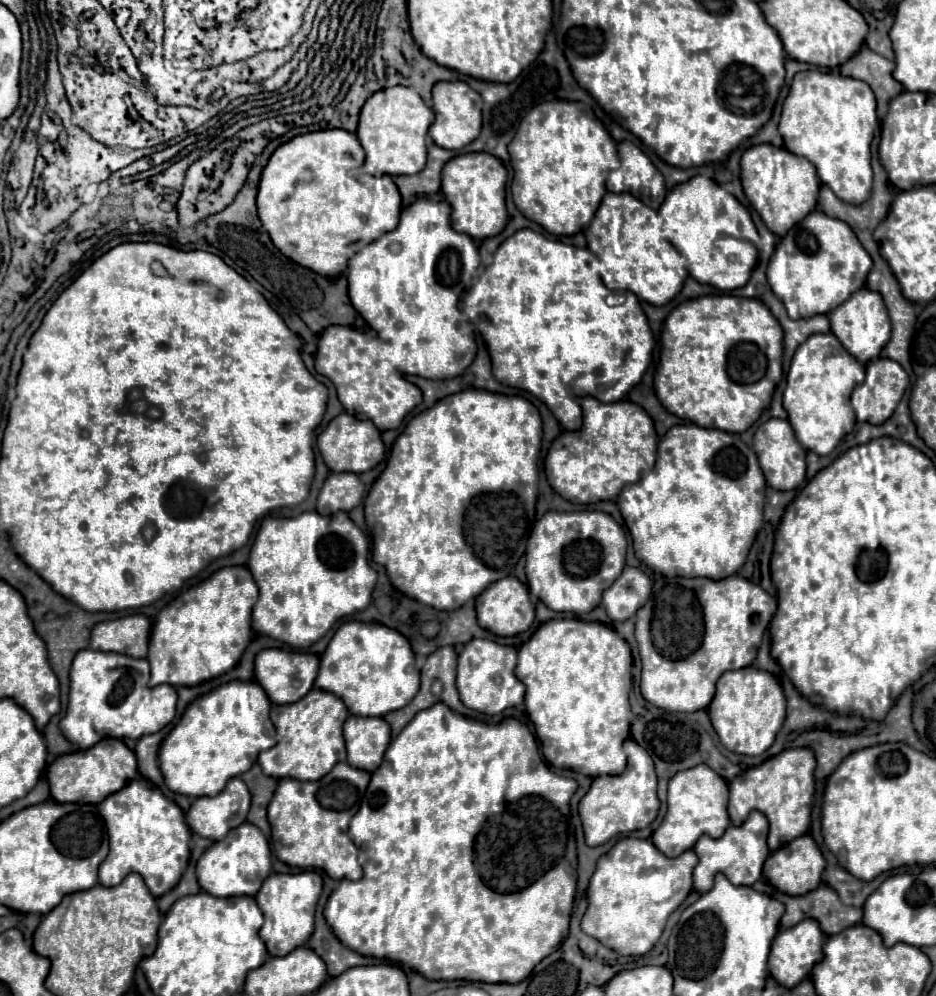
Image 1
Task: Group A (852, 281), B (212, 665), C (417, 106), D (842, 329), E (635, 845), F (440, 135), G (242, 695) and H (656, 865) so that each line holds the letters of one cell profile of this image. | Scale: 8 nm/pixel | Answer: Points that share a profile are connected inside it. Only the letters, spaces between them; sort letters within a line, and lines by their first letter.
A
B
C
D
E H
F
G

